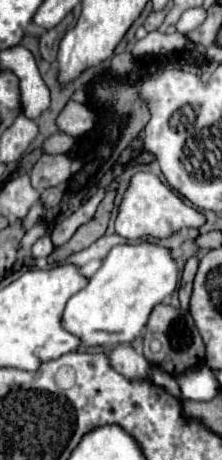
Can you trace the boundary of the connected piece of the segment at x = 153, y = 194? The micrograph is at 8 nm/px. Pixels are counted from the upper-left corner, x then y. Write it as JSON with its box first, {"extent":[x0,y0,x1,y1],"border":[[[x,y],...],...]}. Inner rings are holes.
{"extent":[115,171,205,241],"border":[[[140,171],[131,177],[129,187],[123,193],[123,199],[119,203],[119,211],[115,217],[115,231],[129,241],[137,241],[149,235],[163,239],[183,227],[201,227],[203,223],[205,223],[205,217],[197,213],[193,207],[185,205],[173,193],[171,187],[161,183],[159,177],[147,171]]]}

